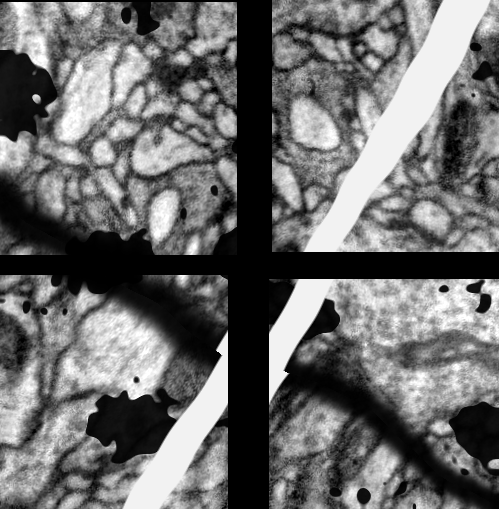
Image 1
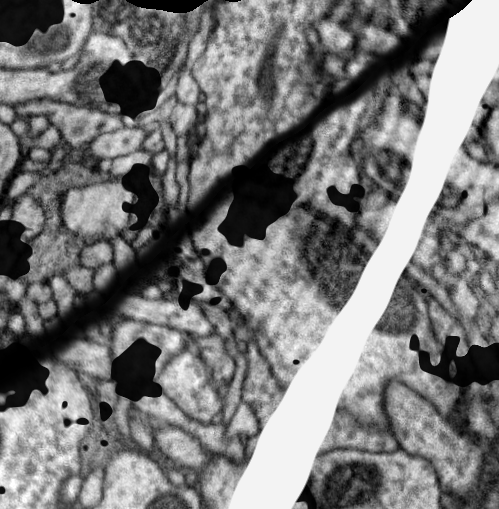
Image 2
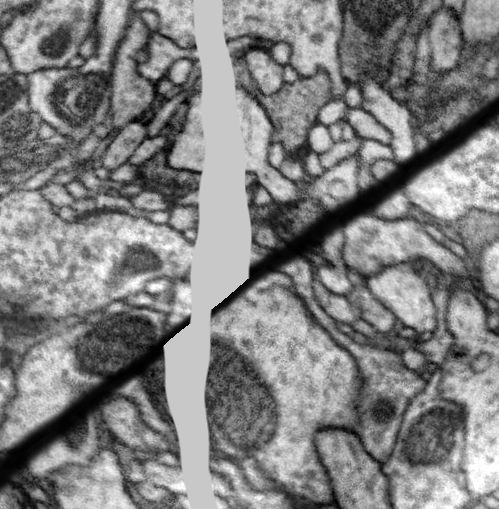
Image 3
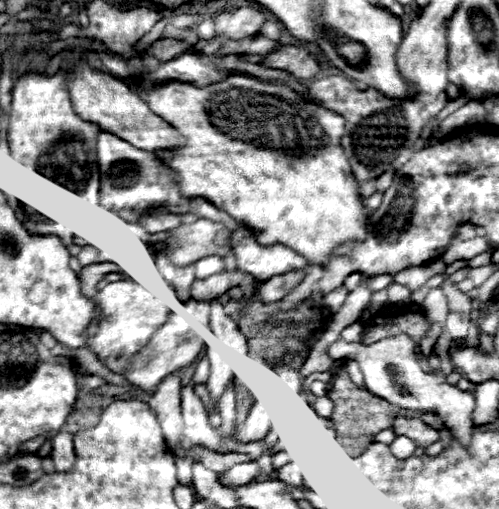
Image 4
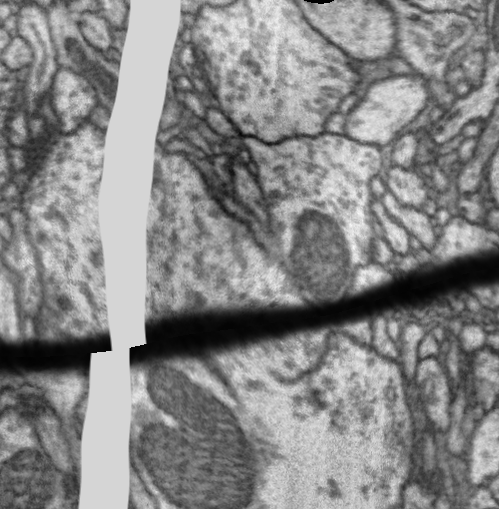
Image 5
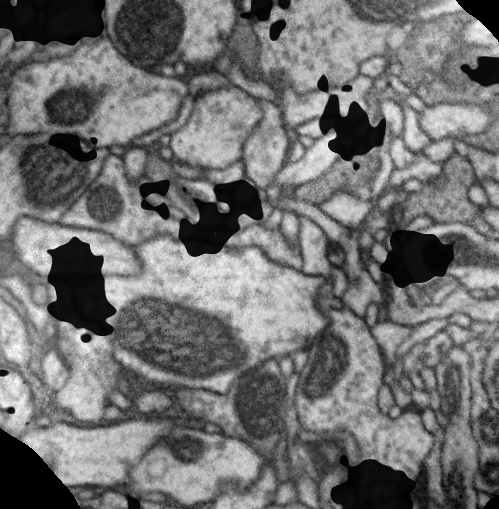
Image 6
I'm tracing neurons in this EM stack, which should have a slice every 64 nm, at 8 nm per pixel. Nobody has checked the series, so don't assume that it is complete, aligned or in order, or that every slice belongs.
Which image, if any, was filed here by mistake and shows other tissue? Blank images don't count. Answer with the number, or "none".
5

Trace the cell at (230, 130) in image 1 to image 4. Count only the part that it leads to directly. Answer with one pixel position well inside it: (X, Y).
(353, 370)

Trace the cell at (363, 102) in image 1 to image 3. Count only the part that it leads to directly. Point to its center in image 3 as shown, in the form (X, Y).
(121, 148)

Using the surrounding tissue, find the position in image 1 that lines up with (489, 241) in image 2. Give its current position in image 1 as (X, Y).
(309, 500)

